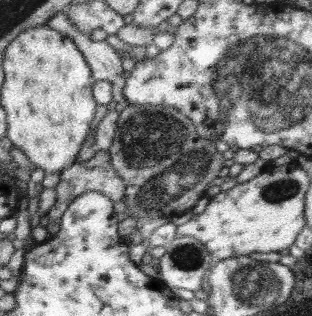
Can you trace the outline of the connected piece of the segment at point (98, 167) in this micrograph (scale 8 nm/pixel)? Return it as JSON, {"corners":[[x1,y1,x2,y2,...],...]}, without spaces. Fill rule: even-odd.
{"corners":[[100,149,91,159,87,161,75,161,70,167,66,167,60,173,60,182,54,188,56,190,56,203,46,214,50,217,50,223,46,226,46,230,50,236,55,236,60,231,61,217,67,210,70,202,84,192,100,192,108,196,112,200,113,206,116,206,118,214,124,214,124,218,128,218,128,212,125,202,126,184,122,178,119,178,110,162,110,153,108,150]]}

